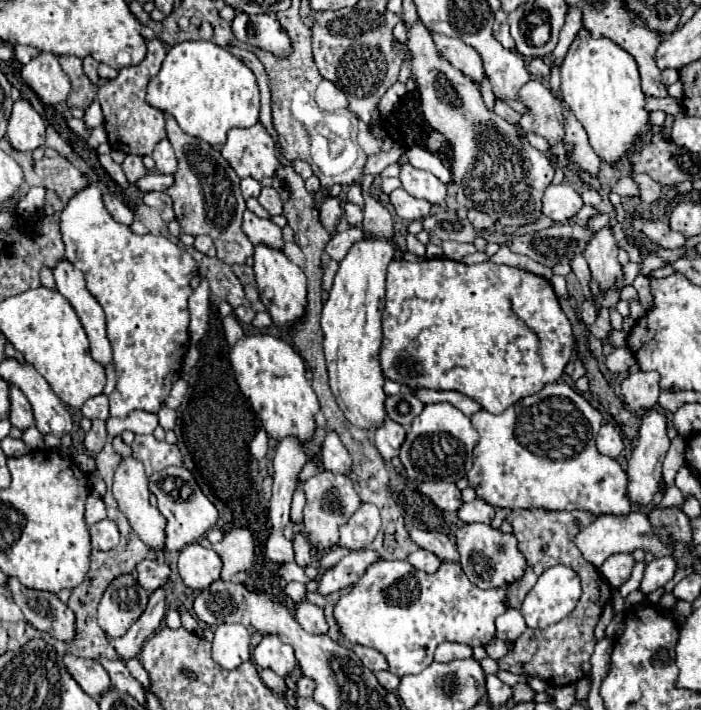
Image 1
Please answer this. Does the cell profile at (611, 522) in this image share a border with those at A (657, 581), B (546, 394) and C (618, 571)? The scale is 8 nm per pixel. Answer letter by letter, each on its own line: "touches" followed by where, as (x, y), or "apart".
A: touches (664, 556)
B: touches (615, 513)
C: touches (612, 555)

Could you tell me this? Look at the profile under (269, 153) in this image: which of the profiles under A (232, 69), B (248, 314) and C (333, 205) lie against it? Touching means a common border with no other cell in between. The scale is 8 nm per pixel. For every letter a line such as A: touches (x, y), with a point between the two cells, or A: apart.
A: touches (237, 127)
B: apart
C: apart

